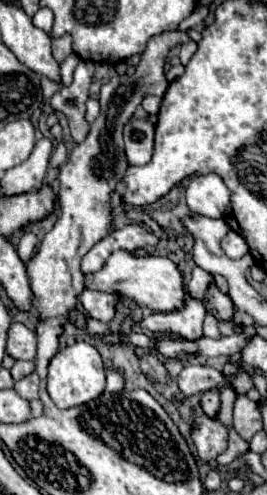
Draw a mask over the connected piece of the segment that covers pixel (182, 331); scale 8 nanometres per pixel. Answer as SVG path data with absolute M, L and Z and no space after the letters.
M187 299L181 311L153 313L147 319L139 321L139 325L149 331L171 331L183 339L193 341L203 337L205 313L207 311L199 299Z

